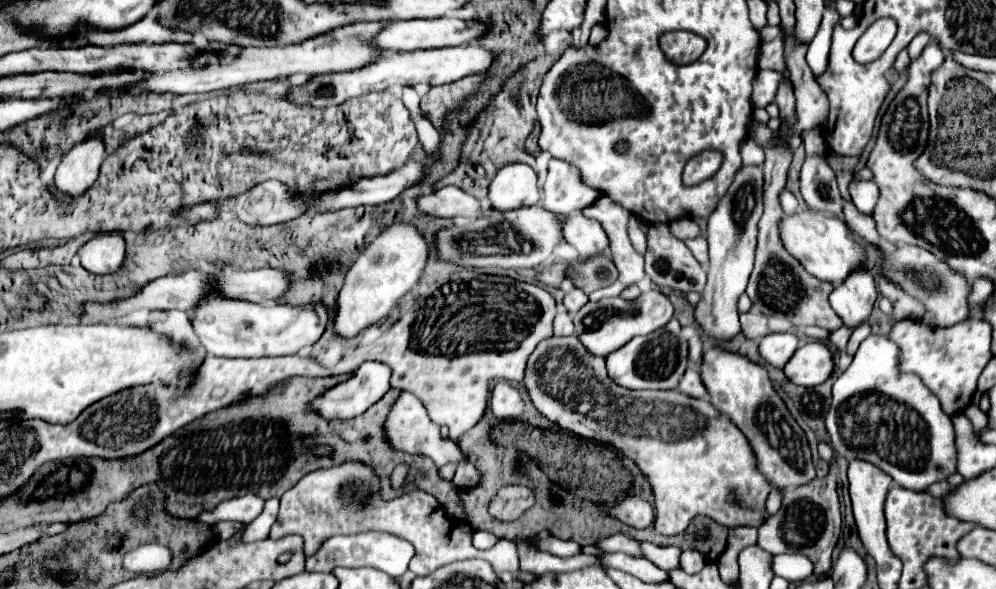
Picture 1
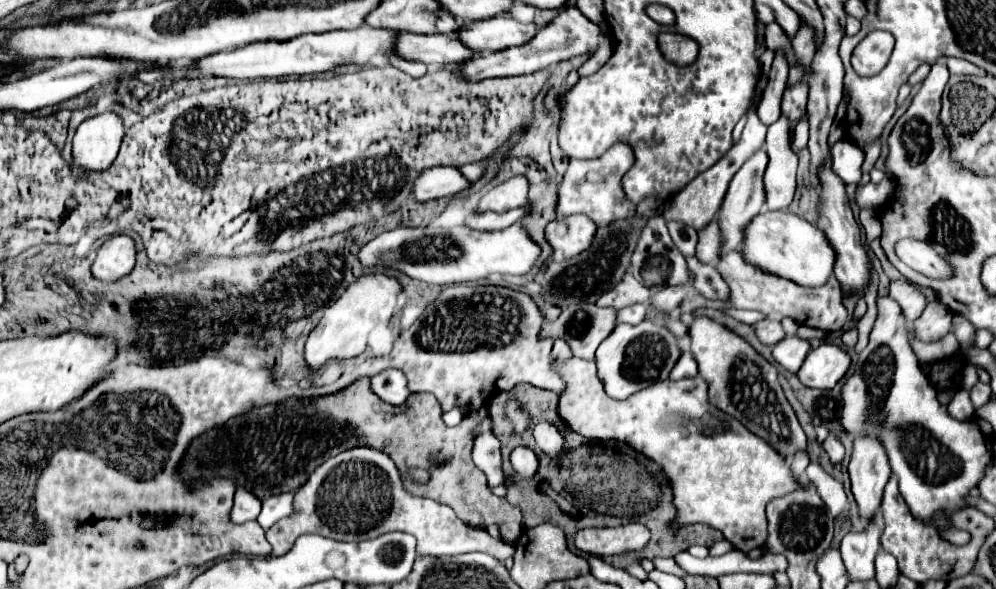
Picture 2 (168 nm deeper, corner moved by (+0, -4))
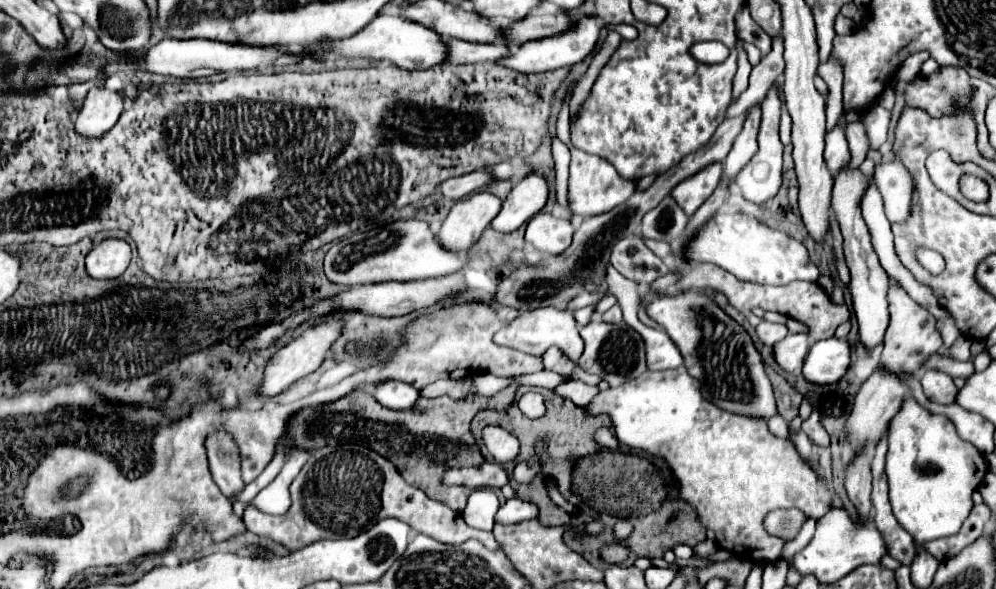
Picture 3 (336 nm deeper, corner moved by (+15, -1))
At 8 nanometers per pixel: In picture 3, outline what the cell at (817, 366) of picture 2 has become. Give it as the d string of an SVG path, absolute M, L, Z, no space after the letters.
M827 338L811 346L803 376L813 384L833 384L841 380L851 364L851 346L845 338Z

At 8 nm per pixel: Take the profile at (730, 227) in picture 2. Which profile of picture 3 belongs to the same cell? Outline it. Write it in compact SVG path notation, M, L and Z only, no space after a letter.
M759 104L753 106L749 110L749 116L745 118L743 130L739 132L739 136L735 138L735 144L731 148L731 152L725 158L725 170L723 176L727 180L731 180L731 186L735 184L735 176L739 174L739 170L753 158L753 154L757 152L757 128L761 122L761 108Z

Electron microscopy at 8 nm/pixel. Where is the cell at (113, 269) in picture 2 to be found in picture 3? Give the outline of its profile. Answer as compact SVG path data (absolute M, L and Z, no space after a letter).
M109 238L95 244L87 254L87 274L97 280L119 278L131 262L131 248L125 240Z

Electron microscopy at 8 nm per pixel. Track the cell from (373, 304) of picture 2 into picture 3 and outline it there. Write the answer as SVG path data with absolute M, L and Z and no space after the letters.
M331 316L331 318L325 318L323 322L319 322L313 330L307 330L299 338L291 340L285 348L277 350L275 356L265 366L263 380L259 384L259 394L265 396L265 398L273 398L273 396L285 392L291 384L295 384L303 376L307 376L313 370L317 370L321 366L321 362L325 360L325 356L327 356L327 352L329 352L329 348L333 344L333 340L339 336L339 330L341 330L341 322L335 316Z

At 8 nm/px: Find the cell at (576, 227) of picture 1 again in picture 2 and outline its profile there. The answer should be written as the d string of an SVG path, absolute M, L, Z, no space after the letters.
M570 215L552 221L546 227L546 239L554 249L562 249L566 257L572 257L592 245L596 229L596 223L586 215Z

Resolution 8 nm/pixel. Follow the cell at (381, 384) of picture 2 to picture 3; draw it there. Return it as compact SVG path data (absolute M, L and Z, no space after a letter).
M389 380L389 382L377 384L375 390L373 390L373 396L385 408L391 408L391 410L411 410L413 404L419 398L419 390L415 390L409 384Z

